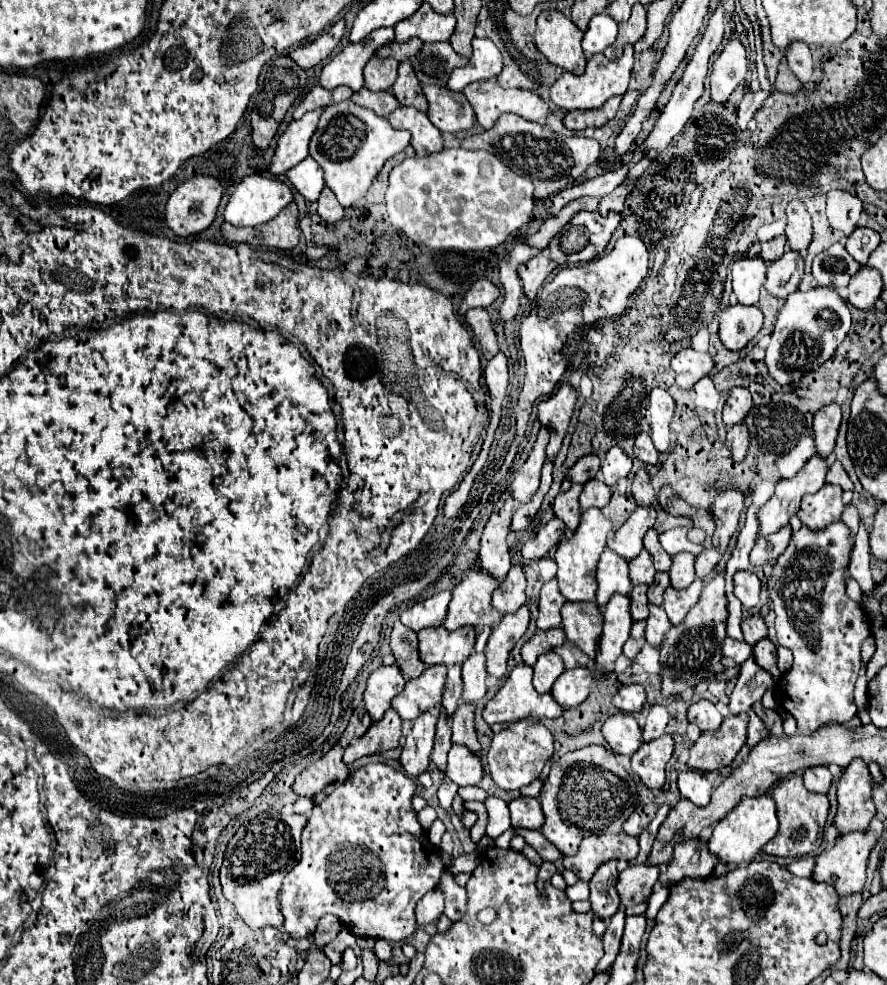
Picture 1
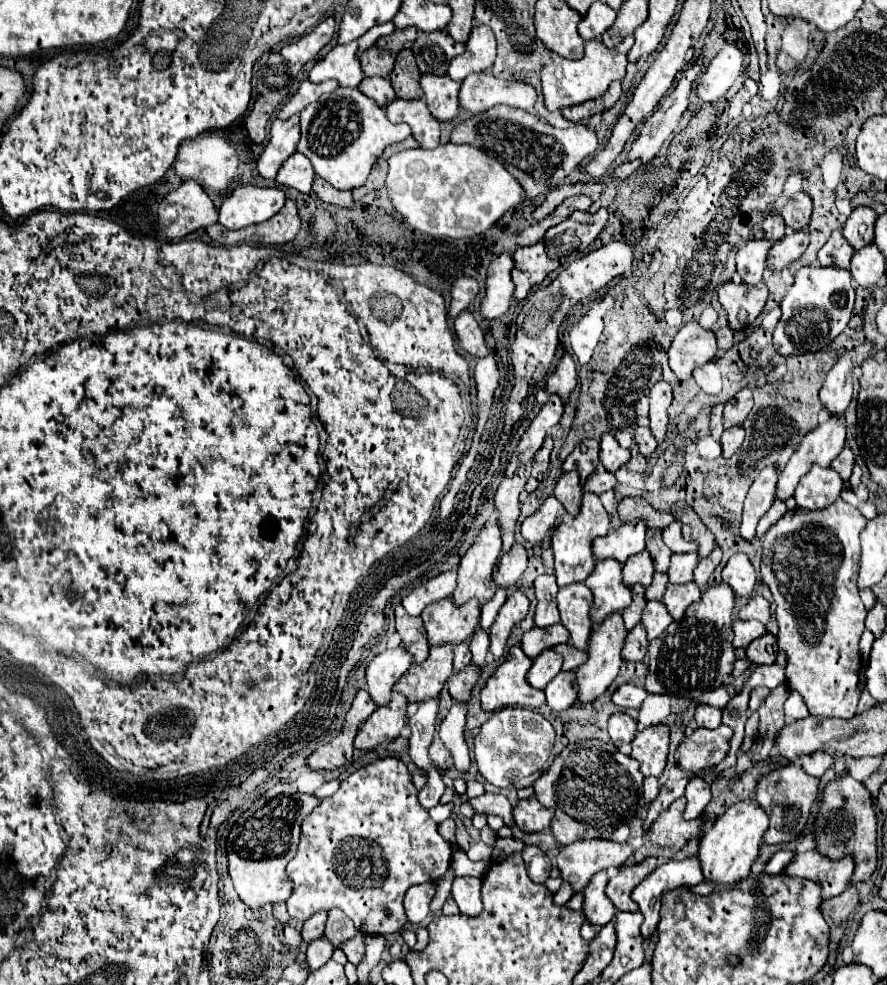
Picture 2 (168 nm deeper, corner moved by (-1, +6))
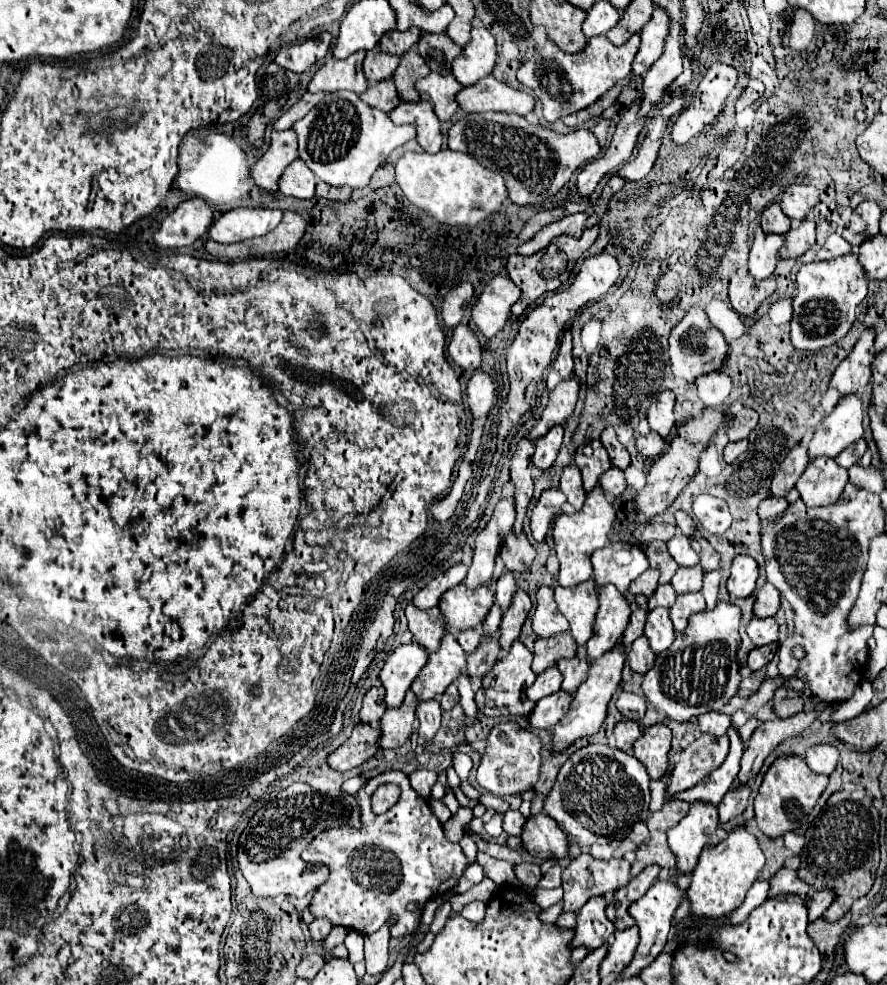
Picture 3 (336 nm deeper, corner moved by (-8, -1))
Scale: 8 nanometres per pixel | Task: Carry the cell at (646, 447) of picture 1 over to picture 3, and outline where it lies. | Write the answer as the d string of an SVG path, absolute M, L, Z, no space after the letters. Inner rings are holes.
M652 431L652 433L644 435L644 437L638 437L638 439L636 439L636 447L638 447L638 451L640 451L644 457L656 459L656 457L664 451L666 441L664 441L658 433Z

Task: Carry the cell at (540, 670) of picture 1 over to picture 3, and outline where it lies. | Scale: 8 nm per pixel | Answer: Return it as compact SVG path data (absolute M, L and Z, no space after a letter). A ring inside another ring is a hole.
M552 665L536 677L536 681L526 689L526 695L532 701L540 701L542 697L546 697L550 693L560 691L560 685L562 685L562 673L558 671L556 665Z

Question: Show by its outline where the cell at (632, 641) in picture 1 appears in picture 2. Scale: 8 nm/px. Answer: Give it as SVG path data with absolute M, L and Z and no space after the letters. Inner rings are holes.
M637 624L625 640L625 648L623 648L623 660L631 660L631 662L641 662L647 654L647 638L645 638L645 628L641 624Z

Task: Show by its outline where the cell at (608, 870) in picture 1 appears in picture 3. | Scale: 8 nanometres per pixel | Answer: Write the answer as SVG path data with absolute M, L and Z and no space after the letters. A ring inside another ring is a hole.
M592 897L592 901L588 901L578 911L578 925L576 937L572 939L572 947L586 945L588 949L596 949L614 933L614 929L616 927L606 917L606 899Z

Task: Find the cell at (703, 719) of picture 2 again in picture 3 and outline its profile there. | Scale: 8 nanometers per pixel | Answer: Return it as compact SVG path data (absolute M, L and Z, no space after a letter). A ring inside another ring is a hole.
M710 711L704 715L698 715L698 725L700 725L702 733L712 733L712 735L720 737L726 733L726 729L730 725L730 717L720 711Z

